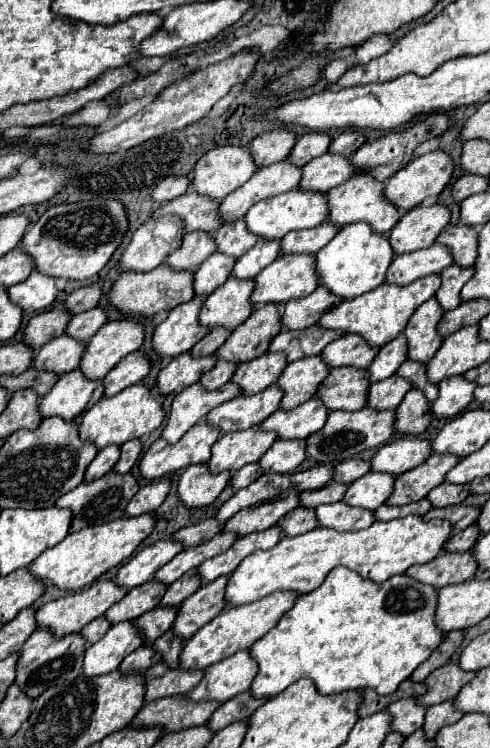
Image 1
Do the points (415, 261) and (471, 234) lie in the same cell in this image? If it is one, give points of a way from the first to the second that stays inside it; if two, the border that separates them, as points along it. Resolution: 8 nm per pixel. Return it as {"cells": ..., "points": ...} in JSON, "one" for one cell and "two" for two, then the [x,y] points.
{"cells":"two","points":[[435,243],[445,246],[451,252],[451,255],[453,256],[453,264]]}

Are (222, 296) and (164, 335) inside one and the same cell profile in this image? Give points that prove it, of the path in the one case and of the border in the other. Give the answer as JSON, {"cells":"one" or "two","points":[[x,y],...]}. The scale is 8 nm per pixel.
{"cells":"two","points":[[206,296],[203,306],[200,306],[198,318],[199,323],[204,328],[209,328],[210,330]]}

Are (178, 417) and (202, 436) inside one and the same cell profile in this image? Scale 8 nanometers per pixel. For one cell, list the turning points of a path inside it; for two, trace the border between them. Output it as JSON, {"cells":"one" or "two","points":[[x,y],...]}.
{"cells":"two","points":[[161,438],[169,445],[174,445],[193,425],[203,421]]}

